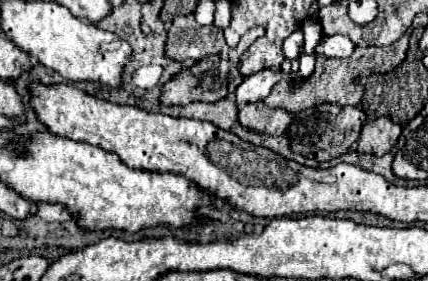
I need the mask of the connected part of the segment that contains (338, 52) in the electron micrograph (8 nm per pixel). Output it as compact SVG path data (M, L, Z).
M323 36L315 48L315 54L325 58L349 58L353 54L355 44L347 40L347 36Z

